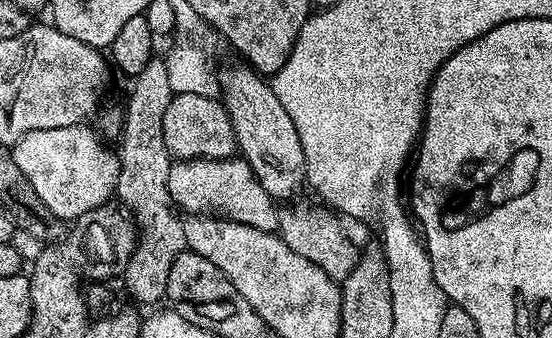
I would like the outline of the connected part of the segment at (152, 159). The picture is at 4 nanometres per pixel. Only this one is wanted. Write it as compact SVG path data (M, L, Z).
M151 58L132 84L129 101L123 104L119 137L121 165L115 196L118 201L122 200L120 203L131 213L139 229L139 239L137 249L123 273L123 281L126 290L138 300L138 305L157 306L165 300L171 262L175 262L177 255L186 251L185 226L167 190L171 157L167 142L163 142L163 114L167 112L167 106L173 101L175 93L167 82L167 66L161 58Z

